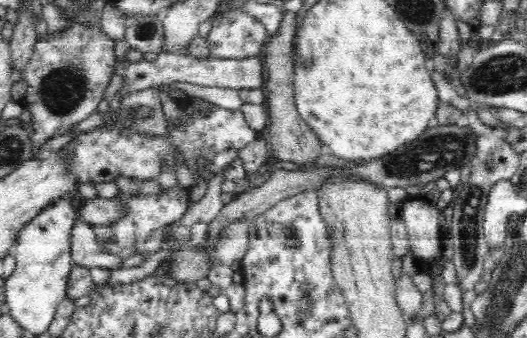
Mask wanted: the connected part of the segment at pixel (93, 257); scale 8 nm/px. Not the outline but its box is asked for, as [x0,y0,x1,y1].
[72,222,122,270]

